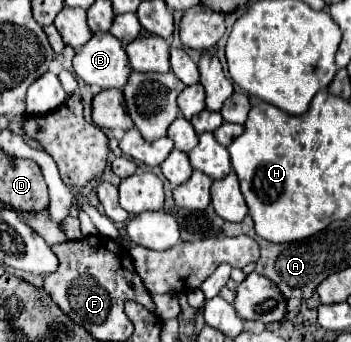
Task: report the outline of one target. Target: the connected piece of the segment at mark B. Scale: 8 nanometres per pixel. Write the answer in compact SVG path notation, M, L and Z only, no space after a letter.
M95 33L73 57L73 69L87 85L122 89L131 75L125 47L109 33Z

